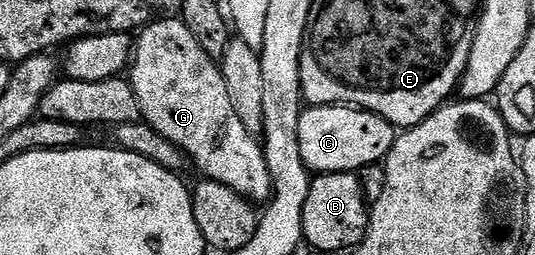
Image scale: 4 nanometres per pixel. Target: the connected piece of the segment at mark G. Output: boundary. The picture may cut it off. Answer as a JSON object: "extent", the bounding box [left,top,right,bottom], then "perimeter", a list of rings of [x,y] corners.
{"extent":[129,18,271,205],"perimeter":[[[182,18],[158,19],[138,32],[129,68],[129,82],[133,93],[137,93],[142,122],[148,123],[157,133],[161,133],[161,137],[180,147],[188,160],[204,171],[202,174],[206,178],[229,185],[229,189],[256,205],[266,204],[271,197],[271,178],[269,165],[265,165],[263,144],[249,133],[249,129],[245,129],[245,125],[241,125],[241,117],[237,117],[237,109],[233,109],[233,101],[229,101],[229,89],[225,89],[218,62],[211,59],[201,45],[197,45],[197,37],[189,33]]]}

